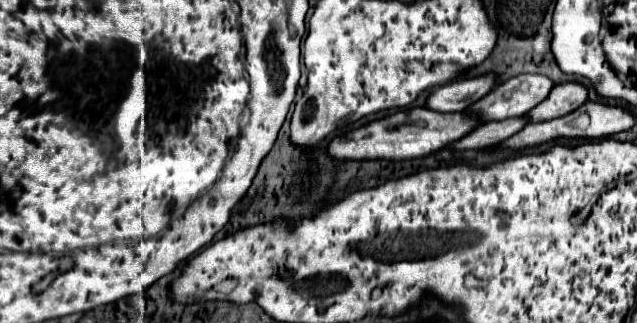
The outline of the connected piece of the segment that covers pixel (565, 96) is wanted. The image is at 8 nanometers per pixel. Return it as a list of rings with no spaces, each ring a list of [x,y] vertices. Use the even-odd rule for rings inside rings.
[[[575,81],[561,83],[561,85],[555,85],[553,91],[549,93],[549,97],[541,105],[531,109],[527,113],[527,117],[531,119],[531,123],[549,121],[549,119],[563,117],[563,115],[575,111],[585,101],[587,101],[587,87],[585,85],[575,83]]]

